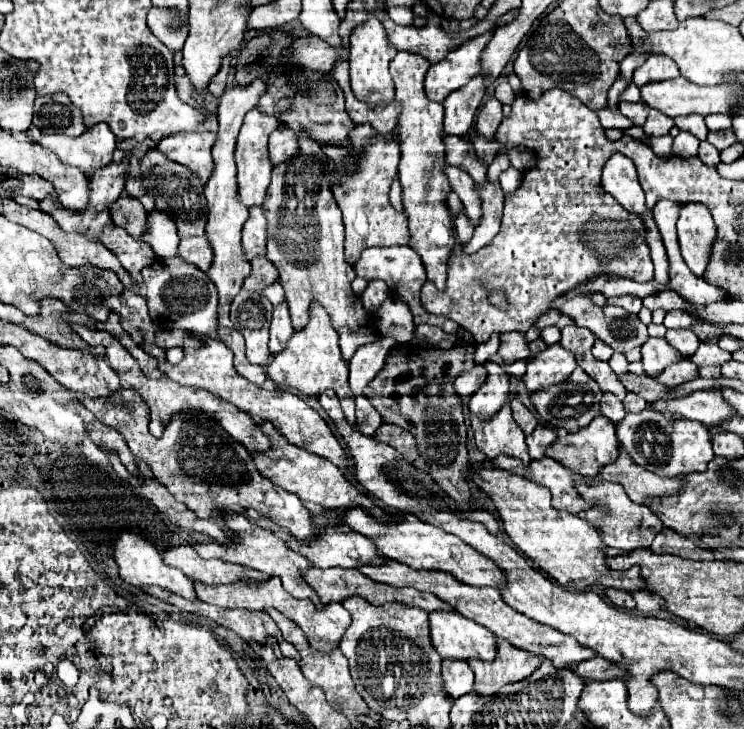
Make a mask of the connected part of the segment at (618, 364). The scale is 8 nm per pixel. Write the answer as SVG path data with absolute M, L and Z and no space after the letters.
M614 352L614 356L608 360L610 368L616 372L616 374L622 374L622 372L628 372L628 360L624 354L618 354Z

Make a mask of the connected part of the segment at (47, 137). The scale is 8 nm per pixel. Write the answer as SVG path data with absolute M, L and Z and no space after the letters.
M96 124L78 138L70 138L66 134L44 134L38 144L52 150L64 164L88 172L112 162L116 136L106 124Z

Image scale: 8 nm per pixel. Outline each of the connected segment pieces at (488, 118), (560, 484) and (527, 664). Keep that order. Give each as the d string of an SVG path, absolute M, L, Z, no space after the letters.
M490 98L484 108L480 110L478 114L478 120L476 120L476 130L484 136L484 138L492 138L496 134L496 128L500 126L502 122L502 104L496 100L496 98Z
M498 456L498 460L492 460L492 466L500 468L500 470L508 470L510 474L516 474L516 476L524 476L524 478L548 488L556 510L580 514L580 512L592 508L592 504L586 502L576 492L576 486L574 486L576 482L582 482L582 480L588 482L588 478L576 476L576 472L566 470L556 460L550 460L544 456L542 460L536 460L530 466L524 466L520 460L514 460L510 456Z
M496 638L496 646L498 646L498 656L494 658L494 662L484 662L478 658L468 660L470 668L476 674L476 684L474 684L476 692L496 694L504 684L528 678L542 664L540 656L528 654L526 660L526 652L506 644L506 640L502 638Z

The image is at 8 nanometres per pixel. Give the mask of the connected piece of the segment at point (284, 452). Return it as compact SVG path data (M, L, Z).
M260 422L258 426L270 438L270 450L252 452L254 464L262 476L270 478L274 484L282 486L284 490L296 494L302 502L316 502L328 510L340 510L340 508L352 508L352 506L368 508L366 494L362 494L356 488L356 484L348 482L344 478L344 474L334 464L330 464L330 460L320 458L320 456L310 454L298 446L288 444L288 440L282 434L274 432L274 426L270 422Z

